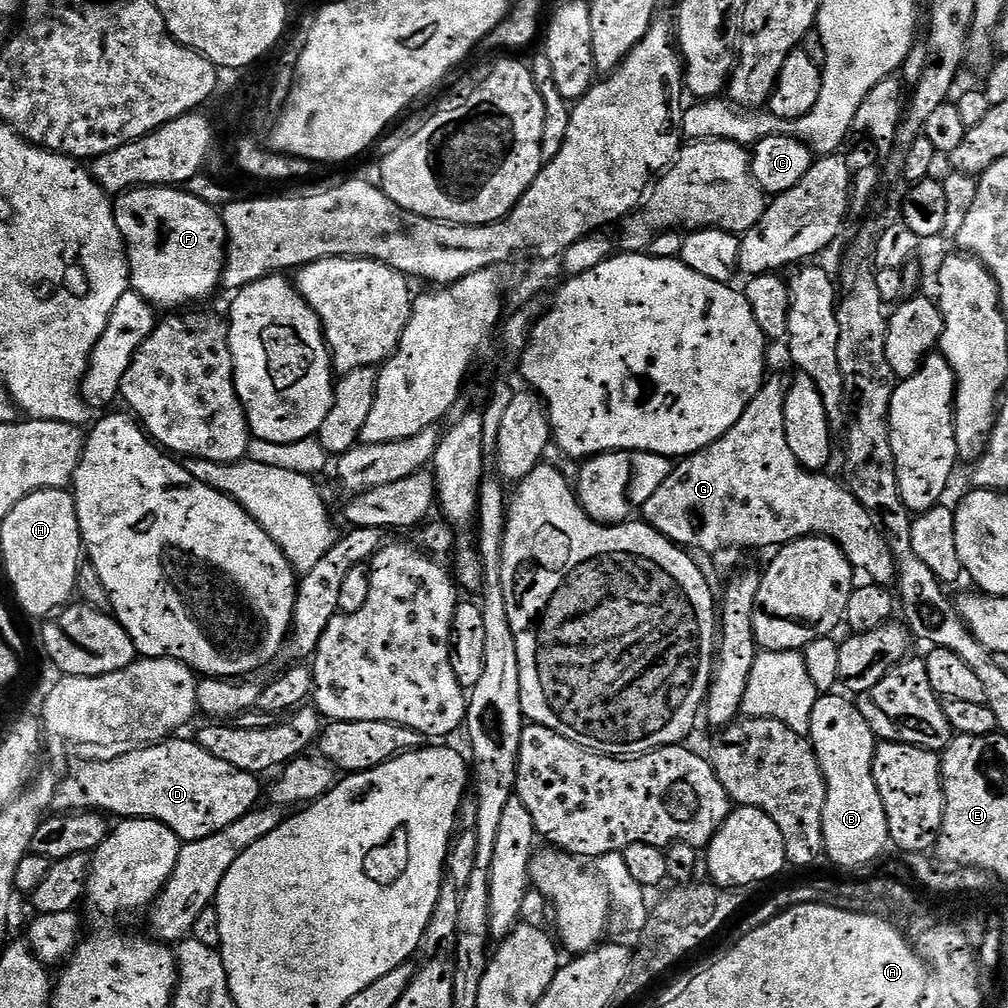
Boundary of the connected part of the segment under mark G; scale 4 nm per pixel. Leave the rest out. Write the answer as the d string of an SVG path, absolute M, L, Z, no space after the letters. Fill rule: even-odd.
M765 379L764 385L754 394L750 406L734 422L734 426L722 438L718 438L700 452L685 456L673 467L672 472L650 494L642 509L643 523L658 530L668 540L673 540L685 550L699 550L717 554L723 548L772 548L807 536L825 536L846 554L857 573L865 572L874 584L891 585L896 580L896 559L890 554L880 527L866 514L862 502L839 479L824 472L807 472L794 458L786 442L784 407L789 385L780 380Z

